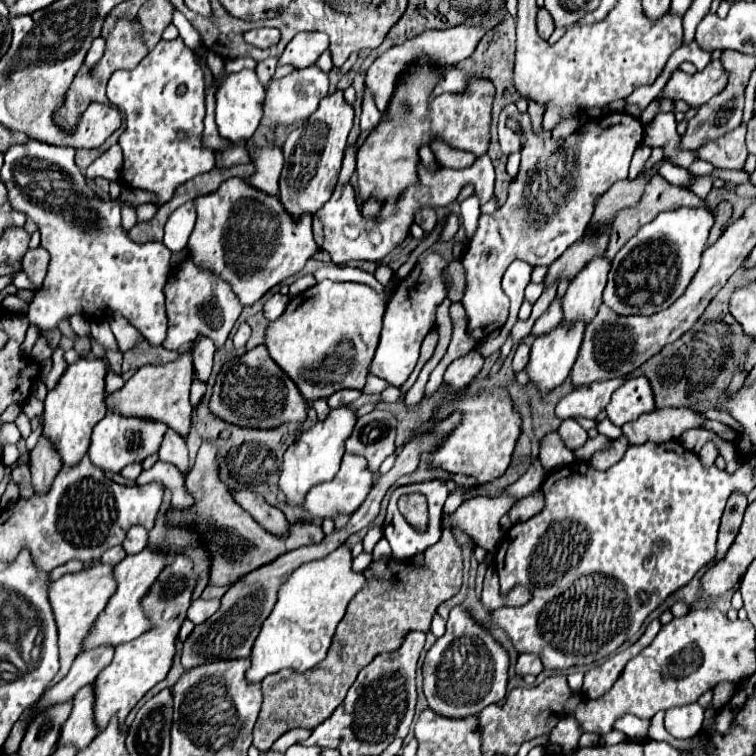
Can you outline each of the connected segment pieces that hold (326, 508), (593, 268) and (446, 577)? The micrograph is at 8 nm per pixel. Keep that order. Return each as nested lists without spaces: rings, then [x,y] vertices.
[[[344,453],[342,465],[340,465],[340,471],[336,473],[336,477],[332,481],[320,483],[314,489],[310,489],[302,507],[308,511],[308,515],[318,517],[318,519],[326,519],[326,517],[336,519],[342,515],[352,515],[362,505],[362,501],[366,499],[372,483],[374,483],[374,475],[368,471],[366,459],[358,457],[358,455]]]
[[[598,257],[578,273],[574,281],[570,281],[566,295],[562,297],[562,311],[566,317],[566,323],[572,321],[584,321],[590,323],[600,305],[602,305],[602,291],[606,287],[606,277],[610,271],[610,261],[604,257]]]
[[[442,531],[440,541],[426,549],[424,555],[424,571],[414,571],[408,561],[374,561],[364,571],[368,579],[366,591],[358,593],[358,597],[350,601],[326,661],[322,661],[318,669],[310,669],[310,673],[282,671],[262,681],[264,701],[254,725],[254,747],[268,751],[280,735],[294,727],[318,727],[344,701],[362,667],[366,667],[378,653],[398,649],[398,643],[402,643],[402,637],[410,629],[424,633],[430,629],[430,621],[438,605],[456,595],[462,585],[462,555],[452,531]]]

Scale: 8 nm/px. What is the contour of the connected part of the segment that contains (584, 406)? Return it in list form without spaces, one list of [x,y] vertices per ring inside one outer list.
[[[618,377],[618,379],[598,381],[598,383],[590,383],[590,385],[574,389],[566,397],[562,397],[560,403],[556,405],[558,419],[562,419],[562,421],[572,419],[572,417],[596,419],[610,403],[610,395],[626,381],[628,381],[628,377]]]

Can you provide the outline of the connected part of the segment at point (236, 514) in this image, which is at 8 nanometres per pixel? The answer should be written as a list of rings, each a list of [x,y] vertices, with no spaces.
[[[202,443],[196,463],[186,475],[186,491],[194,497],[194,505],[188,509],[174,509],[170,507],[166,513],[168,527],[186,527],[200,537],[202,547],[210,557],[210,585],[230,585],[236,579],[244,577],[246,573],[262,567],[266,561],[274,561],[274,557],[298,549],[302,545],[318,543],[324,539],[324,531],[314,523],[296,523],[292,525],[290,537],[280,539],[266,533],[250,513],[246,513],[230,495],[230,491],[218,479],[218,465],[216,465],[216,449],[210,443]]]

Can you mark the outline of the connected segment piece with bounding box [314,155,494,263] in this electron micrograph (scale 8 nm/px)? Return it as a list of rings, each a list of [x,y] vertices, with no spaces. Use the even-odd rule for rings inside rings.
[[[488,155],[478,157],[472,167],[466,167],[462,171],[440,169],[440,171],[432,173],[432,171],[420,167],[418,173],[420,173],[420,181],[416,185],[412,185],[410,189],[406,189],[406,193],[402,193],[402,197],[398,197],[396,201],[386,201],[382,205],[380,215],[374,221],[362,217],[355,199],[354,188],[350,183],[348,185],[336,185],[330,201],[314,215],[314,239],[316,239],[318,247],[328,251],[334,263],[348,263],[350,259],[380,261],[396,245],[400,245],[406,239],[408,227],[414,223],[416,211],[420,211],[424,205],[428,205],[428,207],[450,205],[450,203],[456,201],[458,193],[466,185],[474,187],[474,195],[480,199],[482,205],[494,195],[494,165],[492,165],[492,159]],[[318,219],[322,223],[324,235],[320,235]]]

